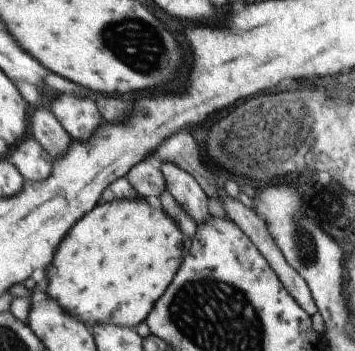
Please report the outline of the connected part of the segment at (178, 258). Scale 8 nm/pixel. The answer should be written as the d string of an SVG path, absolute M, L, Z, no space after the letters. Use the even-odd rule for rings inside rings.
M145 196L99 204L99 208L75 224L75 232L63 240L63 248L59 248L51 266L51 284L47 284L45 294L90 328L95 324L109 323L135 328L146 322L158 301L166 295L167 288L182 268L183 252L187 249L187 238L179 224L162 208L153 208Z

